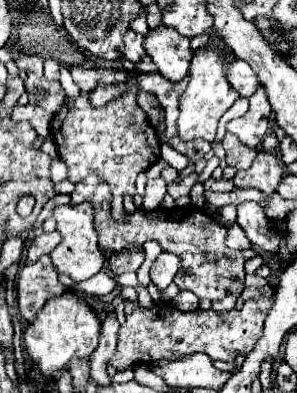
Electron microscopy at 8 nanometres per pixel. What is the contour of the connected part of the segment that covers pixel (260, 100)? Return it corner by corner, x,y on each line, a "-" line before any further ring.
260,87
252,97
250,97
250,109
238,117
238,119
232,119
226,129
230,133
234,133
244,145
256,149
266,131
268,131
268,121
270,121
270,103
266,101
266,93
264,89

